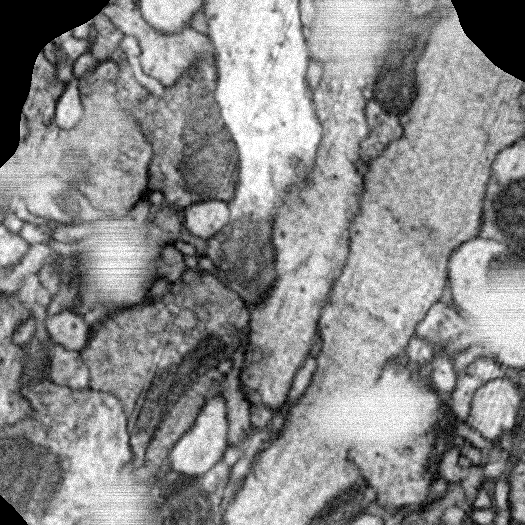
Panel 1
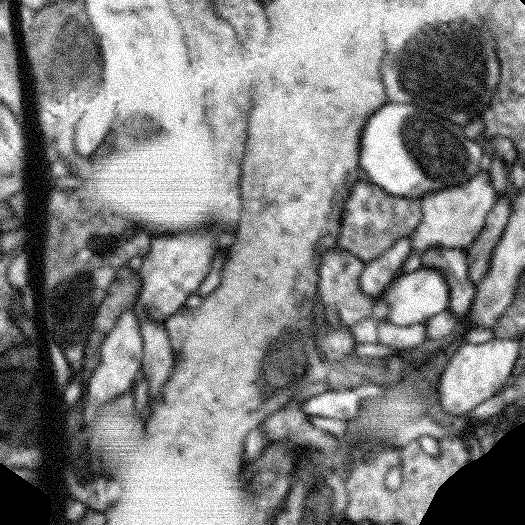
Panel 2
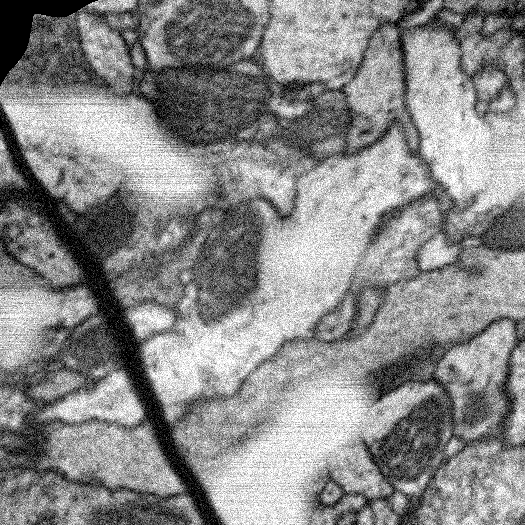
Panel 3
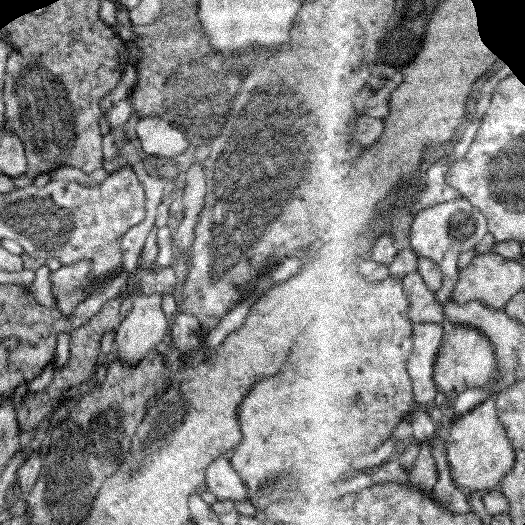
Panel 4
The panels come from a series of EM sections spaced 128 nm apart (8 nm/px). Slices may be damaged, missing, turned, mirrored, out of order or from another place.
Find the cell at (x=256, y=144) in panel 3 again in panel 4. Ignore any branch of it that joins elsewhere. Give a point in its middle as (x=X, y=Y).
(x=159, y=138)

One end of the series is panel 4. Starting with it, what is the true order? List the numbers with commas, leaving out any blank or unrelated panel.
4, 1, 2, 3

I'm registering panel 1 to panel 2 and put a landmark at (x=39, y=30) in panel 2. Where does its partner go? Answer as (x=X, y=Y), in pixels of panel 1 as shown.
(x=169, y=120)

